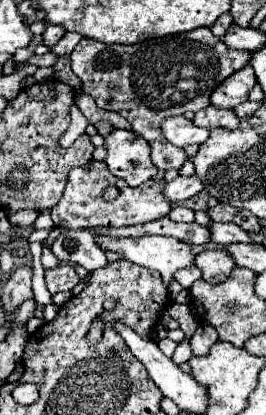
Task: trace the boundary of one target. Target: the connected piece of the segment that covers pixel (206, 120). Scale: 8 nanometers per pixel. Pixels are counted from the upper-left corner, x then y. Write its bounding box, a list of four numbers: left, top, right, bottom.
[193,106,239,130]

